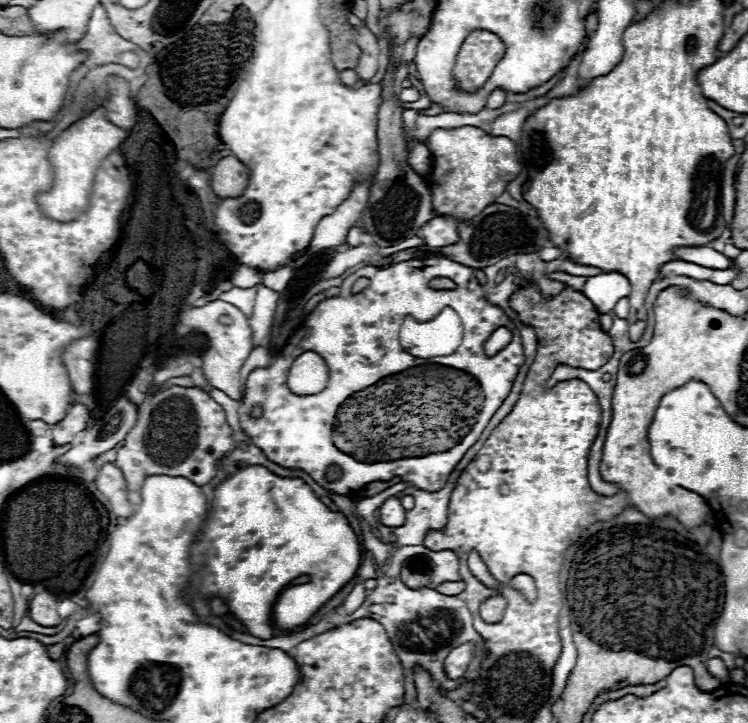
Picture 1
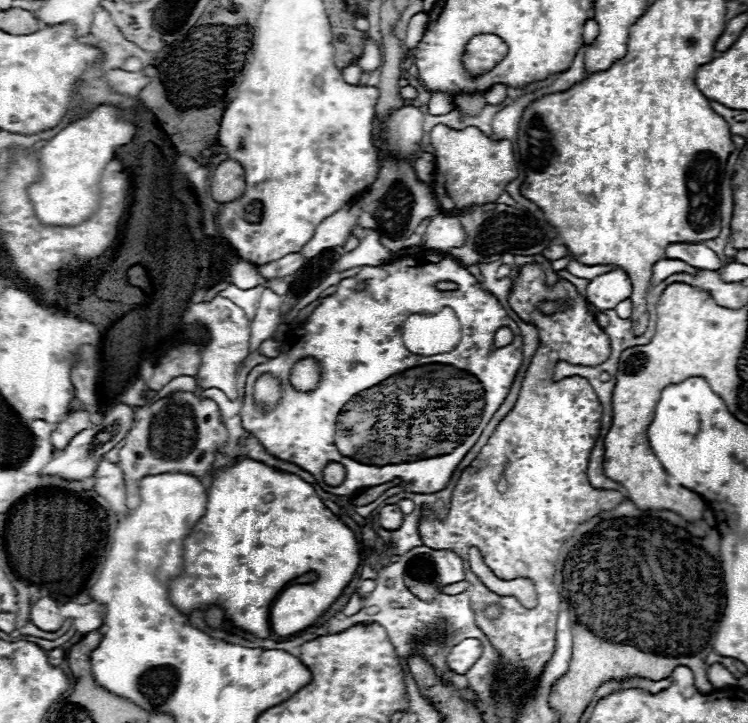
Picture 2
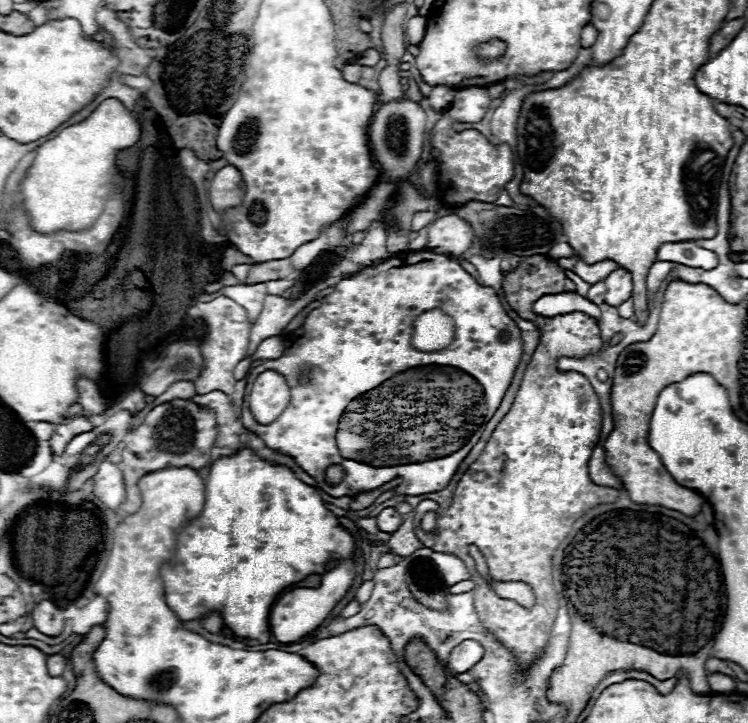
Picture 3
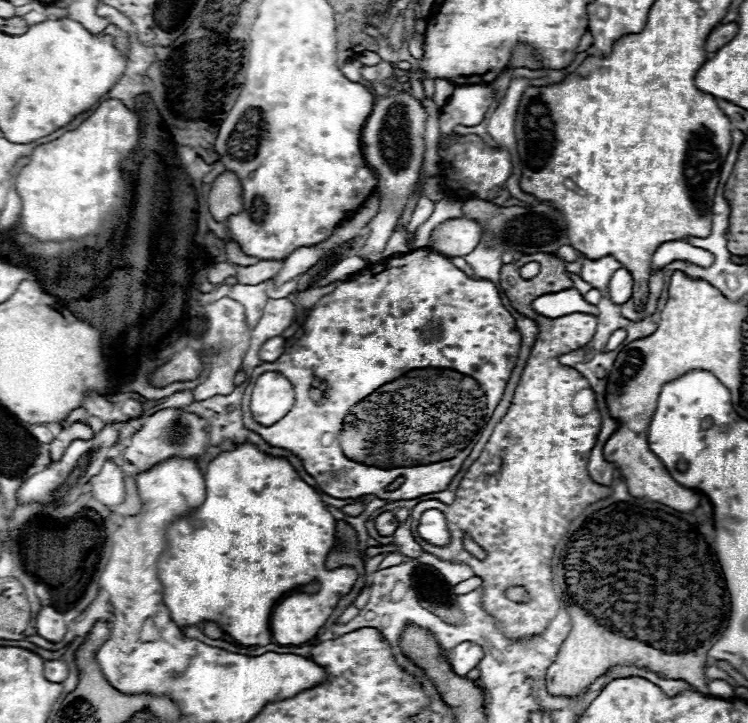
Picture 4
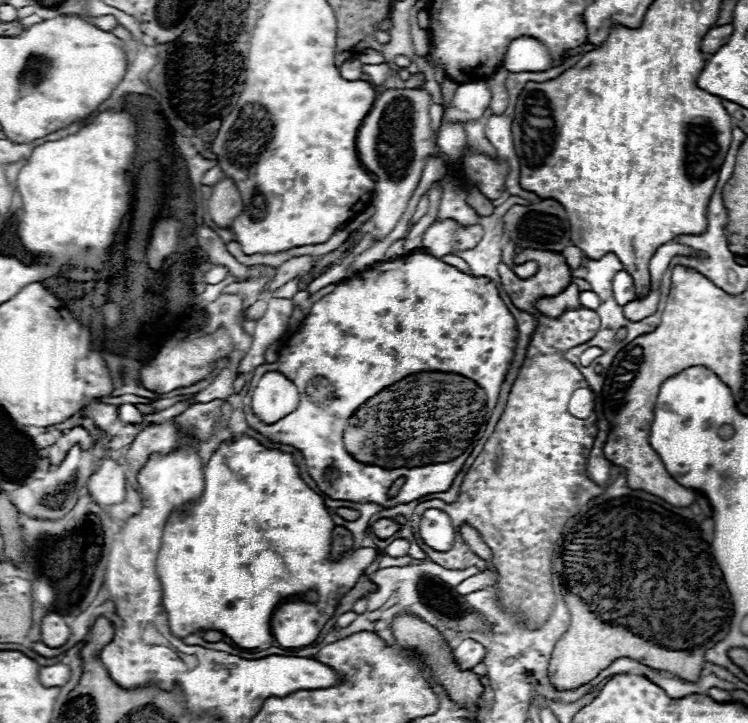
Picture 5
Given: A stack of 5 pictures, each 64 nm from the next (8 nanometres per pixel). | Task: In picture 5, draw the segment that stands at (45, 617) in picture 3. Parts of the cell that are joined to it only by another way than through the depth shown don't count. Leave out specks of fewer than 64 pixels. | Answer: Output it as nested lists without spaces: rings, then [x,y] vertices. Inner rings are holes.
[[[56,612],[44,614],[40,630],[42,630],[42,642],[52,646],[52,648],[62,646],[68,640],[68,636],[70,636],[70,628],[64,622],[64,616],[60,616]]]

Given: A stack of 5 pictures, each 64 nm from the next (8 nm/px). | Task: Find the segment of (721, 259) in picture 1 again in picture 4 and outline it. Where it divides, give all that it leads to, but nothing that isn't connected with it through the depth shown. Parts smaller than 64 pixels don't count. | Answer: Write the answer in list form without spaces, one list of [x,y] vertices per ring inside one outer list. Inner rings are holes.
[[[684,240],[664,242],[654,254],[654,268],[662,268],[662,266],[670,264],[672,260],[682,260],[682,262],[690,262],[690,264],[708,268],[714,264],[714,254],[708,250],[696,248]]]

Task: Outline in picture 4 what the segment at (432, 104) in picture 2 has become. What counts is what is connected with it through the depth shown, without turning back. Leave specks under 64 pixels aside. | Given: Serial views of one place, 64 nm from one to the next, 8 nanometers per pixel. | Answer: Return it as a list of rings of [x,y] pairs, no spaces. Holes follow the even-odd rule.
[[[436,80],[436,92],[434,92],[434,96],[432,96],[434,104],[442,108],[442,106],[450,100],[452,92],[454,92],[454,86],[450,86],[446,80]]]

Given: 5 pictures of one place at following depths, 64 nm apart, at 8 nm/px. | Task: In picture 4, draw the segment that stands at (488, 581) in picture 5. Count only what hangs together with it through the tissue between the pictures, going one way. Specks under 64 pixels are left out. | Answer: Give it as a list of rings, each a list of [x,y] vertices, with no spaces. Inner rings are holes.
[[[468,578],[468,580],[464,580],[464,582],[460,582],[460,584],[456,584],[454,588],[452,588],[452,592],[454,594],[468,594],[468,592],[472,592],[472,590],[478,590],[482,586],[482,580],[480,578]]]

